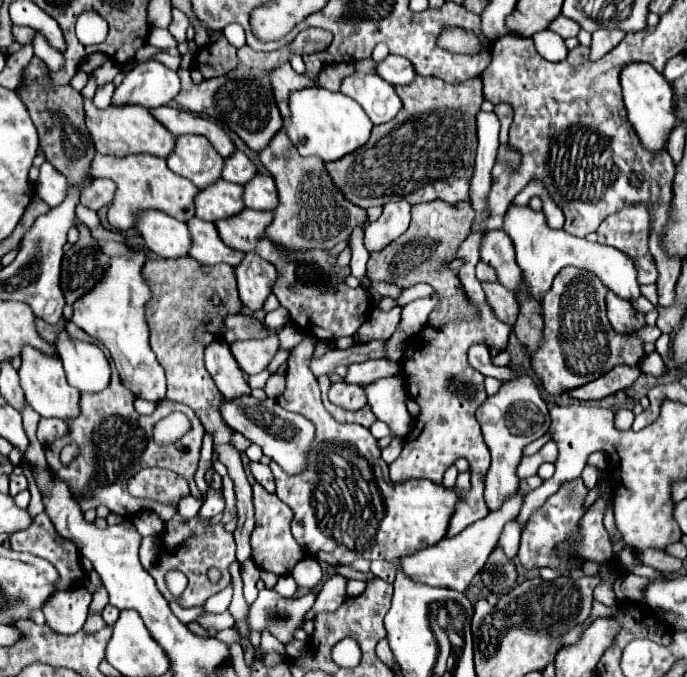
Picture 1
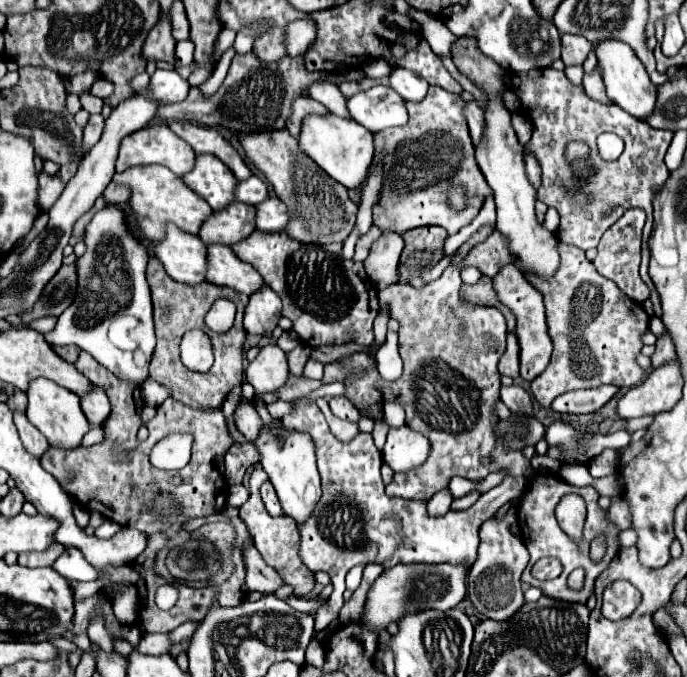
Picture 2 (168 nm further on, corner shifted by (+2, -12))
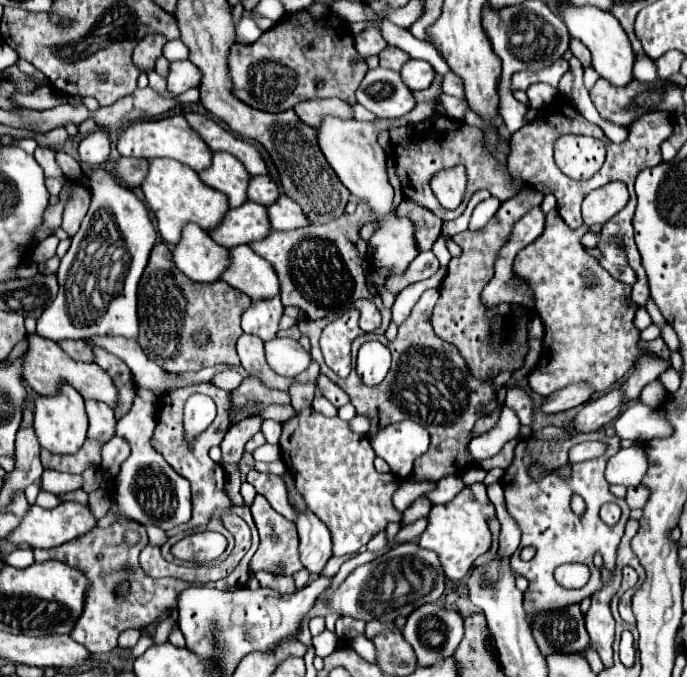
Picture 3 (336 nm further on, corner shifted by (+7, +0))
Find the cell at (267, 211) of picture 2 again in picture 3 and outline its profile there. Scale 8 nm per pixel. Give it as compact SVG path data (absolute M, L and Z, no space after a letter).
M281 194L273 204L267 206L267 216L273 230L293 230L309 224L305 214L301 212L301 206L285 194Z

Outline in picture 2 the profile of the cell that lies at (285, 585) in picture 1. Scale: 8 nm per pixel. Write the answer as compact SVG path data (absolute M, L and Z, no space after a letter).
M292 595L286 602L299 612L312 613L322 607L326 603L326 600L321 599L319 596L312 599L306 599L304 597Z

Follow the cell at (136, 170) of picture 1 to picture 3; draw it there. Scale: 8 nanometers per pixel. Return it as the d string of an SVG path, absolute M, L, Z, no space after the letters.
M153 158L147 162L149 162L149 172L141 184L141 190L145 194L149 210L153 210L155 218L159 220L159 234L163 236L165 242L177 244L181 228L187 222L199 224L203 230L209 230L219 224L219 220L229 210L225 194L205 186L199 180L197 172L181 162L175 162L169 158Z

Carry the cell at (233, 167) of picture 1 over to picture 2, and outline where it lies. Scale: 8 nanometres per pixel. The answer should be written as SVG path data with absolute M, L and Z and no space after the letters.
M252 176L252 178L248 178L248 180L238 184L236 198L240 202L244 202L244 204L258 206L260 202L264 202L268 198L268 188L266 188L266 184L258 176Z

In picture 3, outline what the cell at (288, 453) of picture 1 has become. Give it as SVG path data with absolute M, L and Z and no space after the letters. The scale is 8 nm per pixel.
M293 502L291 506L297 514L295 526L301 542L299 544L301 562L311 574L321 574L323 566L331 558L331 534L327 526L317 516L313 516L307 508L299 510Z

